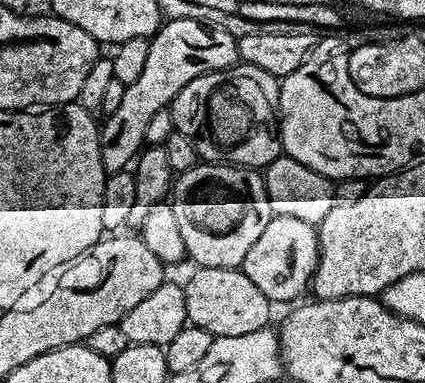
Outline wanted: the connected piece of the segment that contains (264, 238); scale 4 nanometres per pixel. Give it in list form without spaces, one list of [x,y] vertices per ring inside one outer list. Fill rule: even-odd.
[[[278,214],[272,217],[270,224],[266,224],[254,248],[246,252],[242,269],[246,276],[250,276],[250,280],[254,280],[258,292],[262,292],[262,296],[266,296],[269,302],[295,303],[305,297],[304,293],[309,293],[319,263],[320,236],[317,227],[306,220],[294,220],[294,216]]]

